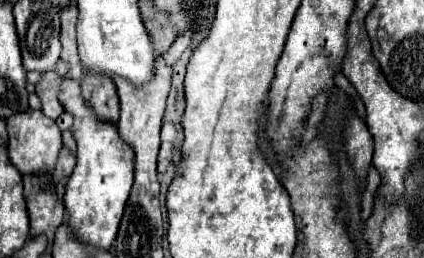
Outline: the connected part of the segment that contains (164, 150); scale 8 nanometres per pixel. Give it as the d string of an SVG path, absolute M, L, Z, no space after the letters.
M163 141L161 143L161 151L159 151L159 165L157 165L157 171L163 173L169 163L171 163L171 153L173 153L173 145L169 141Z

